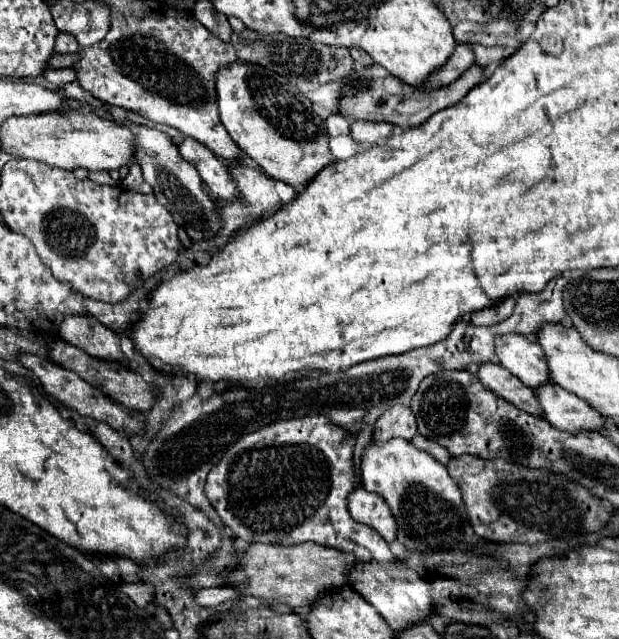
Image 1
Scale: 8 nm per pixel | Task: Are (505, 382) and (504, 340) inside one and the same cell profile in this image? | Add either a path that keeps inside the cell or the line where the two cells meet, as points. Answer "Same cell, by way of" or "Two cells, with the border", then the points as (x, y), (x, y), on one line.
Two cells, with the border (495, 361), (505, 367), (505, 369), (508, 369), (515, 377), (518, 377), (525, 385), (535, 390)

